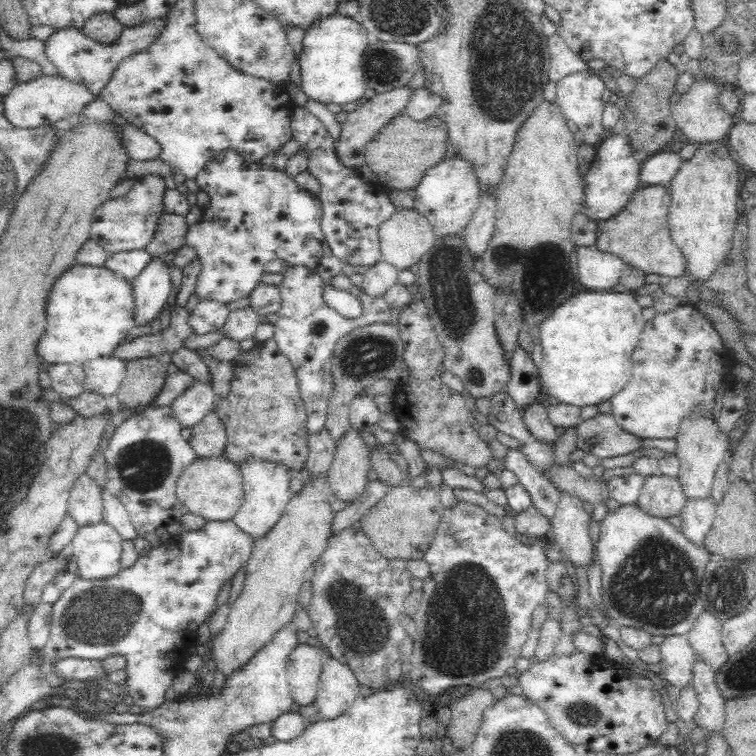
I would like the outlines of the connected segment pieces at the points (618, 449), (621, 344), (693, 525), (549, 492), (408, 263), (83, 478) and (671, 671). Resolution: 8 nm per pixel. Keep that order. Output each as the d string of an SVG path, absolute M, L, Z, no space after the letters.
M597 414L594 418L588 420L581 420L577 424L576 431L578 431L578 440L576 446L584 450L586 453L591 452L600 460L608 458L609 456L630 454L636 448L641 439L633 434L628 434L615 424L612 414Z
M580 292L558 306L539 324L542 358L539 382L553 401L572 406L594 406L616 394L628 382L632 353L646 319L630 292Z
M708 496L702 500L688 500L679 512L682 535L692 545L698 548L705 546L704 542L712 529L718 505L712 496Z
M518 448L509 449L504 468L511 470L517 476L518 483L530 495L532 506L551 524L559 501L558 487L544 473L529 464Z
M397 209L378 228L382 260L394 265L396 270L414 269L422 255L430 250L436 238L432 223L416 209Z
M87 473L76 478L67 502L67 514L78 527L93 526L104 521L102 489Z
M671 634L665 636L657 647L660 651L658 666L665 678L679 689L691 686L698 657L689 639L683 635Z

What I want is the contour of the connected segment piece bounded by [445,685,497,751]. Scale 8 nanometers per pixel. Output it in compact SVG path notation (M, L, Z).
M475 685L469 688L469 691L465 694L458 696L458 702L454 702L450 706L451 721L447 728L445 735L450 736L453 740L453 746L460 751L467 751L478 734L484 711L496 704L497 698L494 697L494 693L490 689L484 689L480 685Z

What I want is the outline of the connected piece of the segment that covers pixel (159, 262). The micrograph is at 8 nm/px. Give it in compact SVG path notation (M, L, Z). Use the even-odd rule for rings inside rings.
M151 255L146 266L131 278L136 326L145 325L158 317L167 302L172 288L168 267L162 256Z

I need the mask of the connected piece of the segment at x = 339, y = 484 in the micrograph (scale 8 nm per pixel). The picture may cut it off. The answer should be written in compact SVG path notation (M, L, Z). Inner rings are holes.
M351 424L335 441L334 456L328 470L328 483L332 485L337 502L346 500L350 504L364 492L369 483L369 448L360 433L361 430Z

